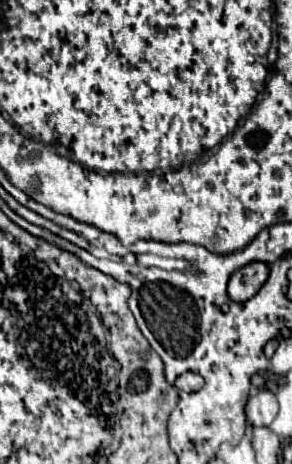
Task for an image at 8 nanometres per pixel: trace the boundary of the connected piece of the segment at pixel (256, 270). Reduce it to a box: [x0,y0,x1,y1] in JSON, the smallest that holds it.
[228,262,270,302]

